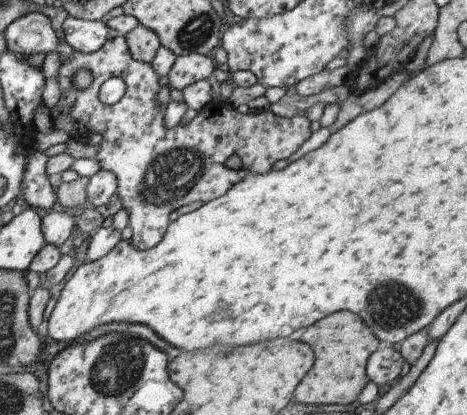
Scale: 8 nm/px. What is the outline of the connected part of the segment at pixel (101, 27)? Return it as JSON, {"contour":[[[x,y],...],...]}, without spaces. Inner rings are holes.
{"contour":[[[68,17],[63,21],[62,30],[66,43],[75,51],[92,53],[105,44],[112,36],[109,27],[102,21],[90,21]]]}

